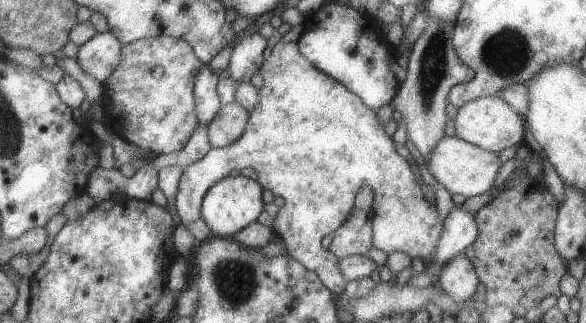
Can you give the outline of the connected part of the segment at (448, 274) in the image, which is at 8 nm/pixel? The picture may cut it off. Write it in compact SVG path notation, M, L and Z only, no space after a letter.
M464 252L457 253L439 273L439 287L454 303L470 303L480 280L476 269Z

